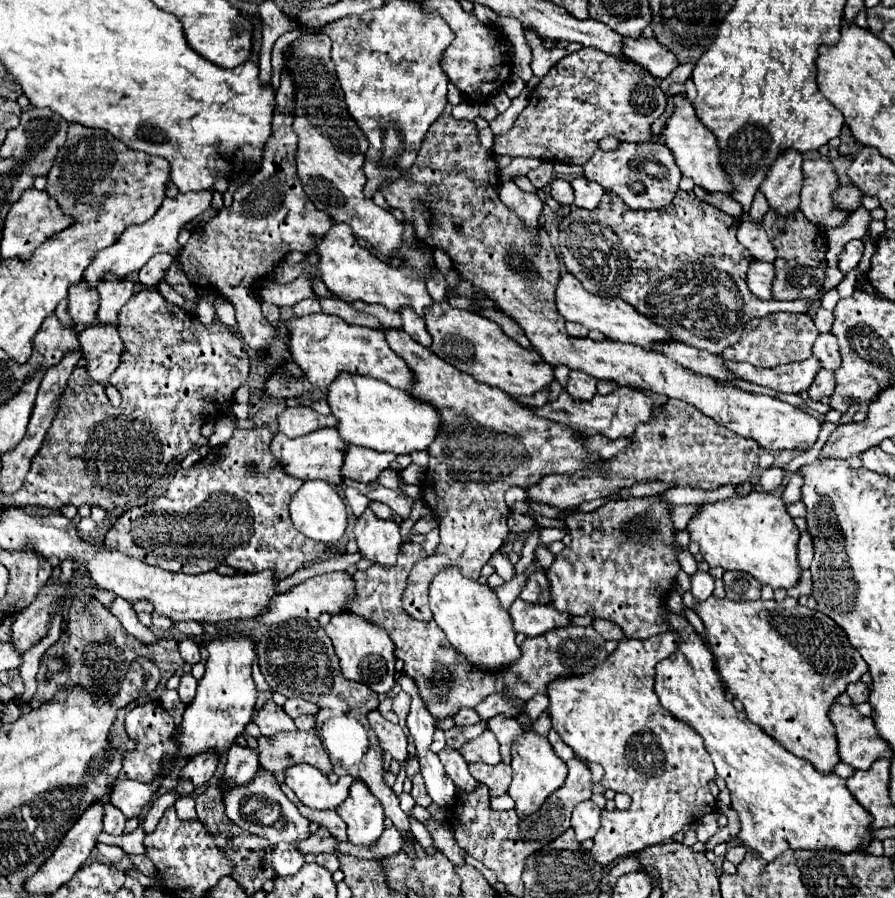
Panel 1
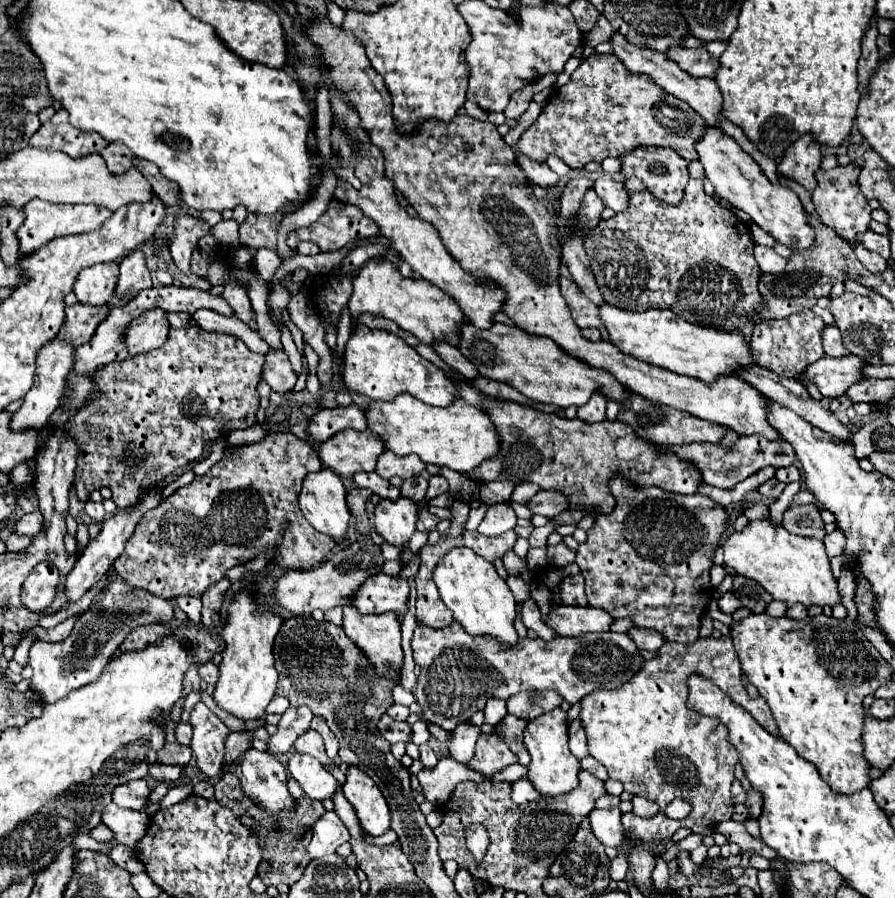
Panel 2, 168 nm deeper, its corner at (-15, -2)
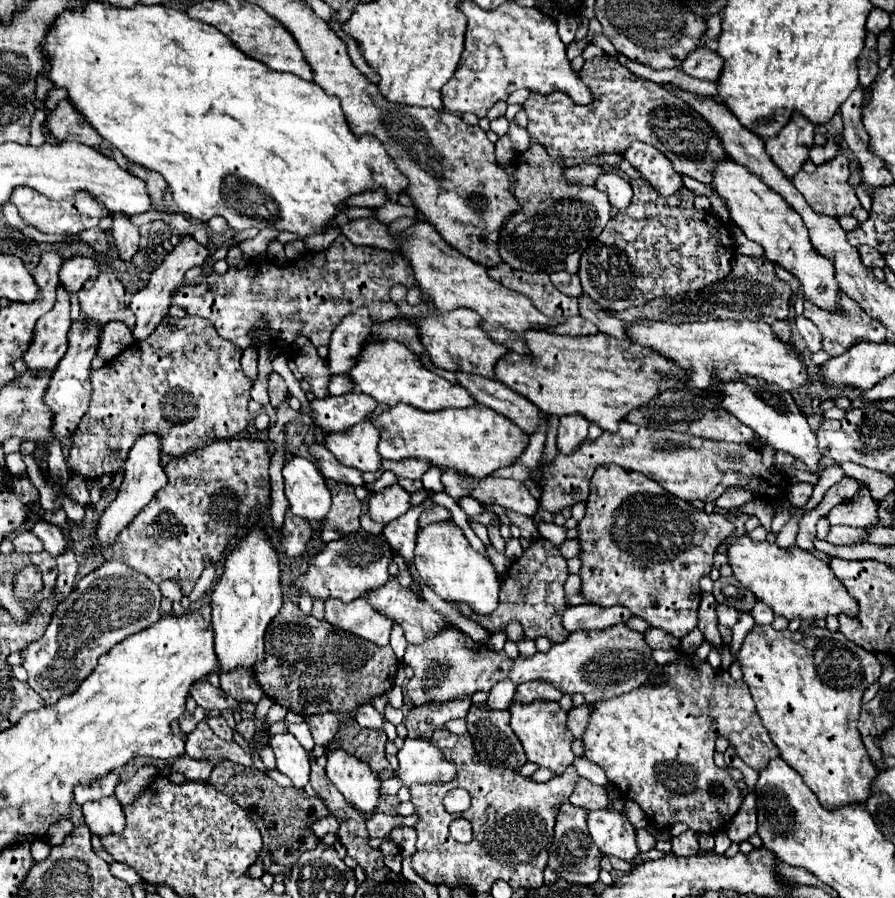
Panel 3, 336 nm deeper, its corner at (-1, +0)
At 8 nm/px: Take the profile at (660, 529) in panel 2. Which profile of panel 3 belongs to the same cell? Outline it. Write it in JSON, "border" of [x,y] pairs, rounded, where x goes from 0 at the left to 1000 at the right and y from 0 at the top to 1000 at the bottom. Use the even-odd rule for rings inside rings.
{"border":[[[678,517],[678,519],[669,519],[667,526],[663,528],[660,532],[660,550],[658,550],[658,561],[656,561],[656,570],[654,570],[654,577],[645,584],[645,604],[649,608],[649,615],[647,615],[647,624],[649,624],[649,661],[656,666],[658,673],[667,673],[672,677],[680,677],[680,675],[698,675],[703,677],[703,682],[707,686],[716,686],[725,697],[730,699],[739,699],[747,706],[752,706],[754,710],[763,710],[768,708],[777,697],[779,697],[779,677],[781,677],[781,646],[785,641],[790,641],[794,637],[794,624],[797,624],[797,617],[801,615],[803,606],[810,604],[810,599],[815,597],[815,592],[819,590],[821,586],[806,572],[801,570],[794,570],[790,572],[788,568],[779,568],[774,566],[768,557],[761,557],[756,552],[750,552],[747,548],[743,548],[732,535],[723,532],[723,530],[716,530],[716,526],[703,526],[689,517]]]}

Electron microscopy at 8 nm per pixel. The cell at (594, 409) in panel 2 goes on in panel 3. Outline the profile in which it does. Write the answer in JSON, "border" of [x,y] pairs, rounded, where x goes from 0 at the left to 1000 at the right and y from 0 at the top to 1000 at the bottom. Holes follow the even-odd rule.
{"border":[[[649,461],[627,463],[627,474],[622,481],[622,499],[627,503],[640,503],[656,488],[658,470]]]}

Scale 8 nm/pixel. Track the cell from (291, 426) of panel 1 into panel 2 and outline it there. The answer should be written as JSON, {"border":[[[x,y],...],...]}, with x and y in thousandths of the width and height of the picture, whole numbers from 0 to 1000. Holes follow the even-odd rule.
{"border":[[[390,450],[388,454],[385,452],[359,454],[345,472],[347,486],[356,492],[363,492],[365,488],[370,488],[372,483],[377,483],[379,479],[385,479],[385,477],[394,477],[394,479],[410,477],[410,463],[403,452]]]}

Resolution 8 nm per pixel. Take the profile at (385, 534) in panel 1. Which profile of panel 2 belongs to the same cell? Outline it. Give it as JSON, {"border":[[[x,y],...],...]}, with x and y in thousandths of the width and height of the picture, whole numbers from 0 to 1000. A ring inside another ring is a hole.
{"border":[[[448,552],[441,559],[423,557],[419,563],[419,590],[430,599],[430,604],[441,608],[453,608],[464,590],[468,563]]]}

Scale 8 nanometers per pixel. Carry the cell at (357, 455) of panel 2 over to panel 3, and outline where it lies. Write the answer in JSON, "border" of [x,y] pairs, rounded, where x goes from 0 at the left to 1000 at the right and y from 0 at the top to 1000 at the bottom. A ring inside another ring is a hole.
{"border":[[[406,468],[394,477],[363,486],[363,499],[381,517],[399,521],[401,526],[417,526],[426,519],[421,492],[423,481],[415,468]]]}

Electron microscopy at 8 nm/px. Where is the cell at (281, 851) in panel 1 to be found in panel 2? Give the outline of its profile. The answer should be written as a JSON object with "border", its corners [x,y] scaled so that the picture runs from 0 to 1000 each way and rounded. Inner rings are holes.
{"border":[[[365,904],[350,920],[350,935],[343,942],[345,955],[352,958],[372,951],[388,935],[390,935],[390,927],[383,920],[381,911],[374,904]]]}

